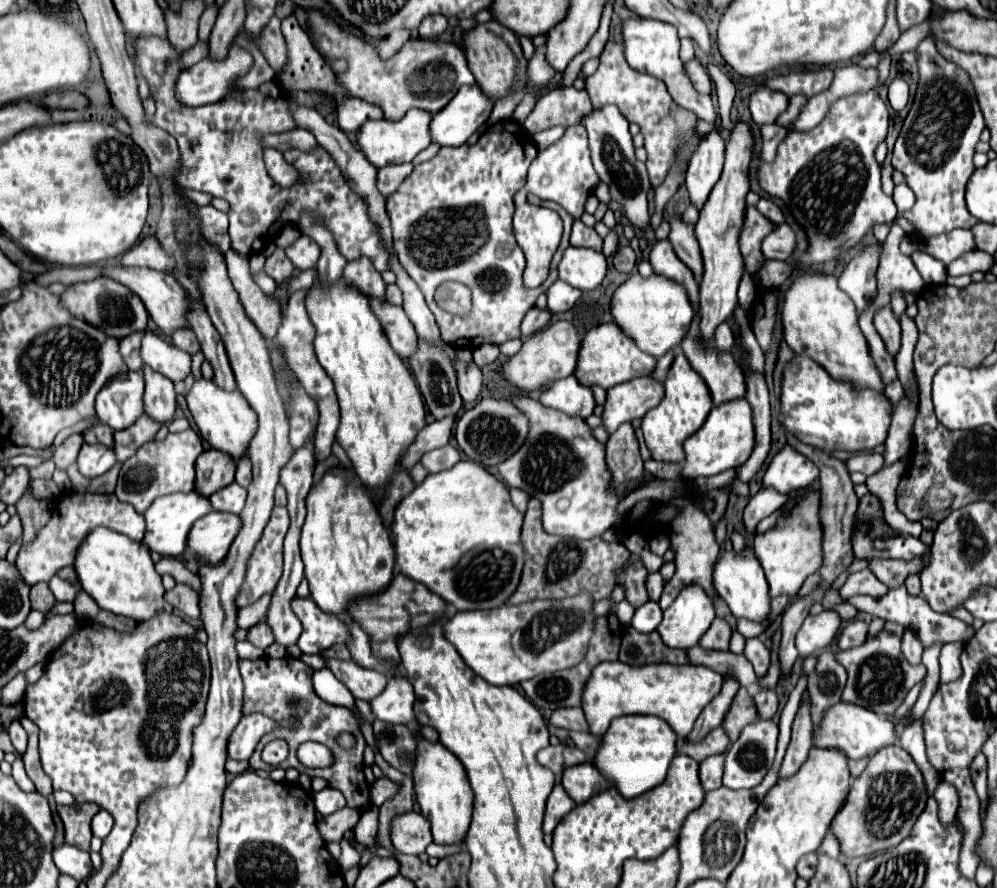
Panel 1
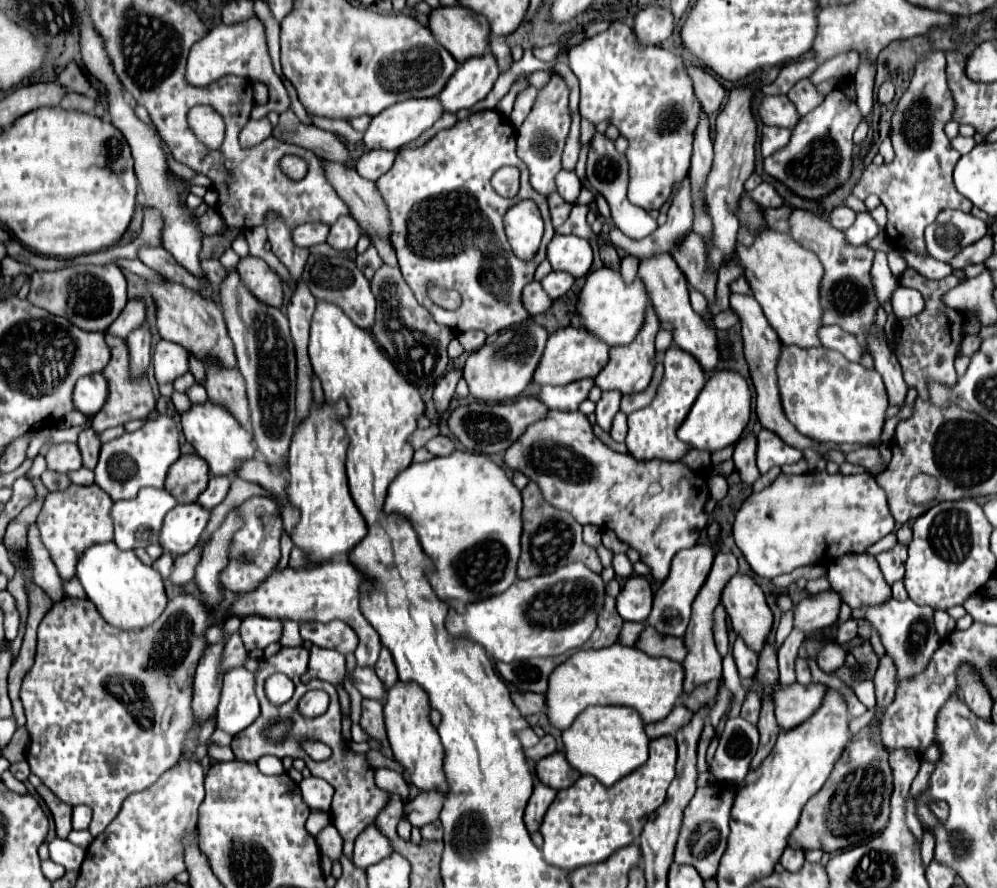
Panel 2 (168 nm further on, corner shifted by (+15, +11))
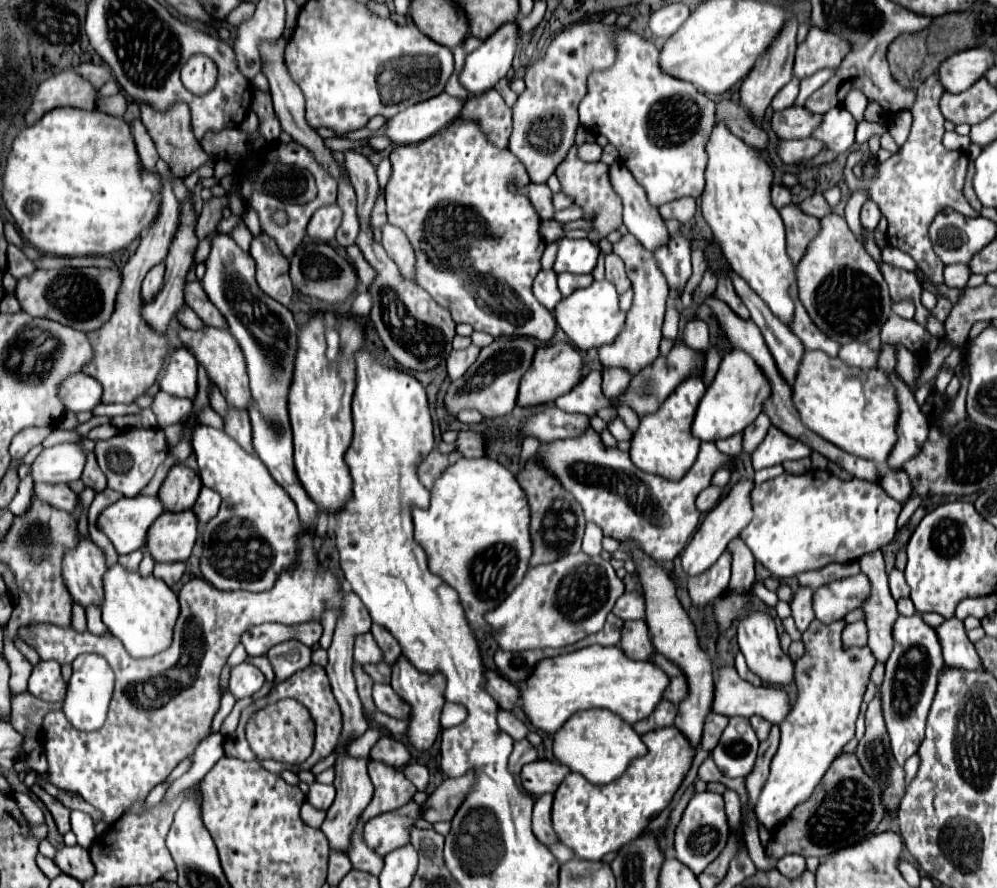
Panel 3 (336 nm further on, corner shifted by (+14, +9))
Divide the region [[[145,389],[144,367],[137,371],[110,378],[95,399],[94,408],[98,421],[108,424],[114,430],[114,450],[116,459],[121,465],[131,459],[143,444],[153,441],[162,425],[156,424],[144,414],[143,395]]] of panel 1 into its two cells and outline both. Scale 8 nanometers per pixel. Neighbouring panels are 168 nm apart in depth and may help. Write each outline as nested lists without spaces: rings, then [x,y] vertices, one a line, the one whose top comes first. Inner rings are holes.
[[[144,367],[110,378],[95,399],[98,421],[114,431],[125,430],[144,414]]]
[[[143,414],[130,428],[114,431],[114,450],[118,463],[126,463],[143,444],[152,442],[161,427],[162,425],[156,424],[147,414]]]

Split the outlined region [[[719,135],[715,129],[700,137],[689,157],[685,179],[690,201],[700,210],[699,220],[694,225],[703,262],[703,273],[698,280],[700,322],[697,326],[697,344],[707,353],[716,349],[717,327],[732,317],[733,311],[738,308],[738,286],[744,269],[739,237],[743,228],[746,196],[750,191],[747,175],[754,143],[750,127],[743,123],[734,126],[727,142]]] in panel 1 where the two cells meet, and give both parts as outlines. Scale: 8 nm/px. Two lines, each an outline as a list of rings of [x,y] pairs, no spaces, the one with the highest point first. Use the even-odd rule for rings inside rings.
[[[739,123],[734,126],[726,142],[725,161],[721,177],[700,209],[699,220],[694,225],[695,239],[700,247],[703,273],[698,280],[698,305],[700,322],[697,326],[697,344],[709,353],[716,349],[717,327],[732,317],[738,308],[738,286],[744,269],[744,259],[739,247],[740,229],[743,228],[746,196],[750,191],[748,172],[750,167],[753,137],[750,127]]]
[[[715,129],[700,137],[686,167],[686,189],[691,203],[699,210],[705,205],[711,189],[722,174],[726,142]]]

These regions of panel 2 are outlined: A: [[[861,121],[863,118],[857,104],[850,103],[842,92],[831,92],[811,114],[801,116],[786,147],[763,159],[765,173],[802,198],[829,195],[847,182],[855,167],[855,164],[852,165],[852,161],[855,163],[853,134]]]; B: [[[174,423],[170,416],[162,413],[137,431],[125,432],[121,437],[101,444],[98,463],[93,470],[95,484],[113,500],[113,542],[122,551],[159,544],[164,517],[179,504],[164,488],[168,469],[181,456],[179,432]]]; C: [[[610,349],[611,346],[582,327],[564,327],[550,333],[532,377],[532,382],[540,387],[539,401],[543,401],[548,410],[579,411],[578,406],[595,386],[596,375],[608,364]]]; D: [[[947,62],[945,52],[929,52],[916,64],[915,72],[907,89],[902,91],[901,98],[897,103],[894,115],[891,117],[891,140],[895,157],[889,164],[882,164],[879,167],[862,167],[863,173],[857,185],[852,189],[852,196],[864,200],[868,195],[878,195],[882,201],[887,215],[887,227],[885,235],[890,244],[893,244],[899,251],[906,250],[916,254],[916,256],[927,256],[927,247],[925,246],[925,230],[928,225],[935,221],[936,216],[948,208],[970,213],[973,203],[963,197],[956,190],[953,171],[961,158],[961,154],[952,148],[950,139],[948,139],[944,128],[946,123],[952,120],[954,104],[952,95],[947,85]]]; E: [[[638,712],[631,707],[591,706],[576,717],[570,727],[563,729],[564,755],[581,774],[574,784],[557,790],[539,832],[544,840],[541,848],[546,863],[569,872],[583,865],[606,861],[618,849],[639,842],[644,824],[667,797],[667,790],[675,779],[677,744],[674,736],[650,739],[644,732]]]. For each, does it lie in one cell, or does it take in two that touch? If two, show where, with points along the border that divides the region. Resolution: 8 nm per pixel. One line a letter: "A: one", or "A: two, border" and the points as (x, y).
A: one
B: two, border (163, 488), (143, 487), (131, 499), (121, 499), (113, 502)
C: two, border (594, 378), (586, 376), (566, 384), (548, 384), (540, 388)
D: one
E: two, border (650, 739), (648, 758), (638, 768), (609, 786), (590, 774), (581, 775)

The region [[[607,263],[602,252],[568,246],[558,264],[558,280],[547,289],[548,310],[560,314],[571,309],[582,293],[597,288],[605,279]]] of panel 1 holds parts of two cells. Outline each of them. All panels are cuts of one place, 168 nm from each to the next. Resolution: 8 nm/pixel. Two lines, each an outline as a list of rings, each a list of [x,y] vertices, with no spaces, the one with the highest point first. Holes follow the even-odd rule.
[[[570,245],[558,264],[558,279],[584,293],[597,288],[605,279],[607,263],[602,252]]]
[[[558,279],[547,289],[548,310],[552,314],[564,313],[577,303],[581,295],[581,290]]]

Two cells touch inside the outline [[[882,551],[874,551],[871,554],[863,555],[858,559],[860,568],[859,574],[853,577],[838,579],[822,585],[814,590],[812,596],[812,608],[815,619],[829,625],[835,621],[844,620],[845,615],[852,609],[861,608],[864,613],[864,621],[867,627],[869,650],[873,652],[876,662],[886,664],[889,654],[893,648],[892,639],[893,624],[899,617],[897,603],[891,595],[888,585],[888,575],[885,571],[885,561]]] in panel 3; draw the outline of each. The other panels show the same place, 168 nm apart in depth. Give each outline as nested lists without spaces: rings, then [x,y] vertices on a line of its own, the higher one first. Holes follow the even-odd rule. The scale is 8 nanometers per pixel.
[[[874,551],[871,554],[863,555],[858,559],[860,572],[864,573],[869,578],[870,590],[866,602],[861,603],[861,611],[864,613],[864,621],[867,627],[869,650],[873,652],[876,662],[883,662],[886,664],[889,654],[893,648],[894,642],[892,639],[893,624],[899,617],[897,610],[897,603],[893,595],[891,595],[890,587],[888,585],[888,575],[885,571],[885,561],[882,551]]]
[[[859,572],[853,577],[838,579],[814,590],[812,608],[815,619],[829,625],[844,620],[852,609],[866,602],[870,590],[869,578]]]

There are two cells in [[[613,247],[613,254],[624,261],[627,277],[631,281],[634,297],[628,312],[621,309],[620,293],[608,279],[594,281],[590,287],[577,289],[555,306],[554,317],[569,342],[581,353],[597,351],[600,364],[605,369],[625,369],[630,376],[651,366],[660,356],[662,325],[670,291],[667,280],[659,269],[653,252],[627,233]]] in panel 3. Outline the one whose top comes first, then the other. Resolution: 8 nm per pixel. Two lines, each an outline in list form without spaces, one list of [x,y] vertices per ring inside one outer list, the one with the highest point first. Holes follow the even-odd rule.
[[[627,233],[622,235],[613,247],[613,254],[624,261],[627,277],[631,281],[634,297],[627,312],[626,327],[615,342],[597,350],[600,364],[605,369],[625,369],[630,376],[639,374],[643,369],[651,366],[660,356],[659,349],[662,341],[662,325],[668,304],[670,291],[667,280],[659,269],[653,252],[642,247],[641,243]]]
[[[608,279],[594,281],[590,287],[577,289],[555,306],[554,317],[569,342],[581,353],[597,351],[613,343],[626,327],[627,312],[621,309],[620,293]]]

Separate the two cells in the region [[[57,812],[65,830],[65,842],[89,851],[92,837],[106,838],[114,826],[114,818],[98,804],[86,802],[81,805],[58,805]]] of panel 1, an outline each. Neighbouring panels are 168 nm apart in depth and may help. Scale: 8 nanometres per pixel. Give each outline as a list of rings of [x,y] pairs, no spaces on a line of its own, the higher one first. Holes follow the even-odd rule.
[[[86,802],[81,805],[58,805],[57,812],[61,817],[65,830],[65,842],[84,851],[89,851],[93,831],[92,818],[102,810],[98,804]]]
[[[99,810],[92,818],[93,837],[106,838],[114,826],[114,818],[107,810]]]

